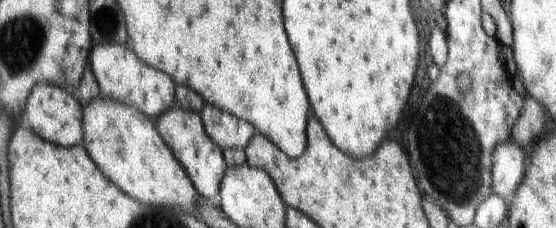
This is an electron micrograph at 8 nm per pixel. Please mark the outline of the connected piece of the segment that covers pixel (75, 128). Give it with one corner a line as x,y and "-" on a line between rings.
42,84
34,87
23,114
28,117
33,132
41,135
46,141
65,148
83,143
82,103
76,101
72,94
61,87
52,84

